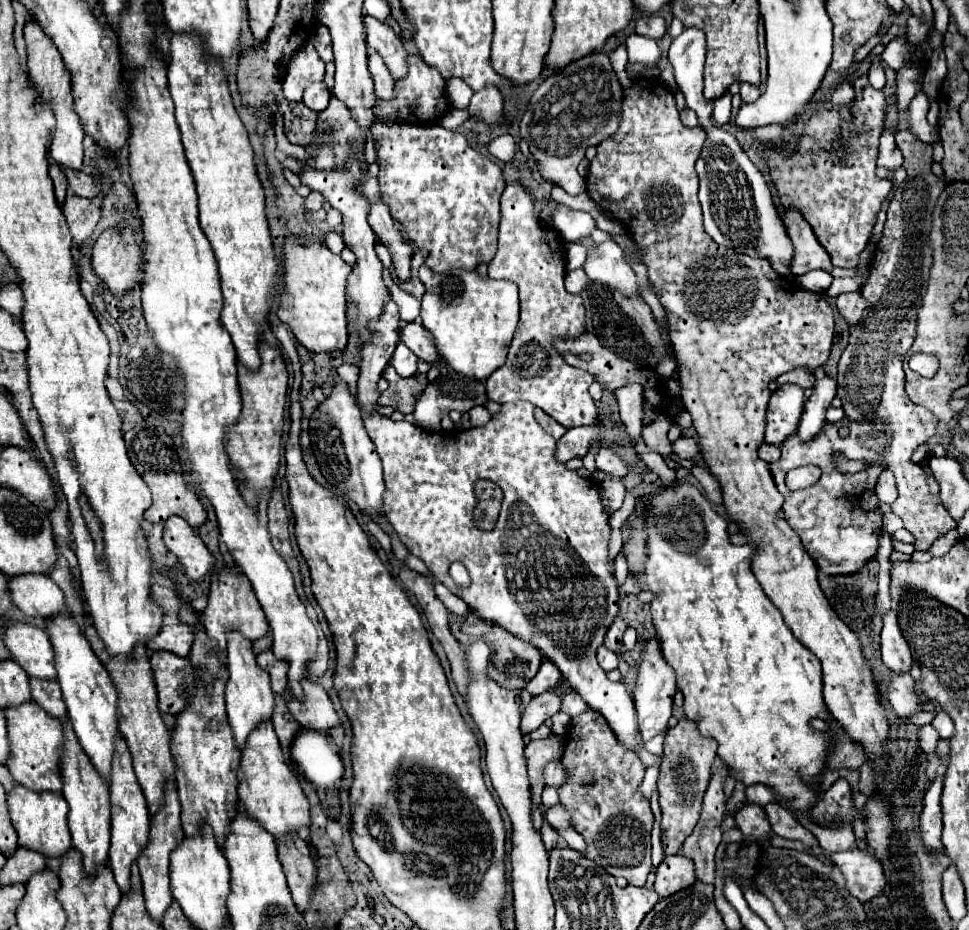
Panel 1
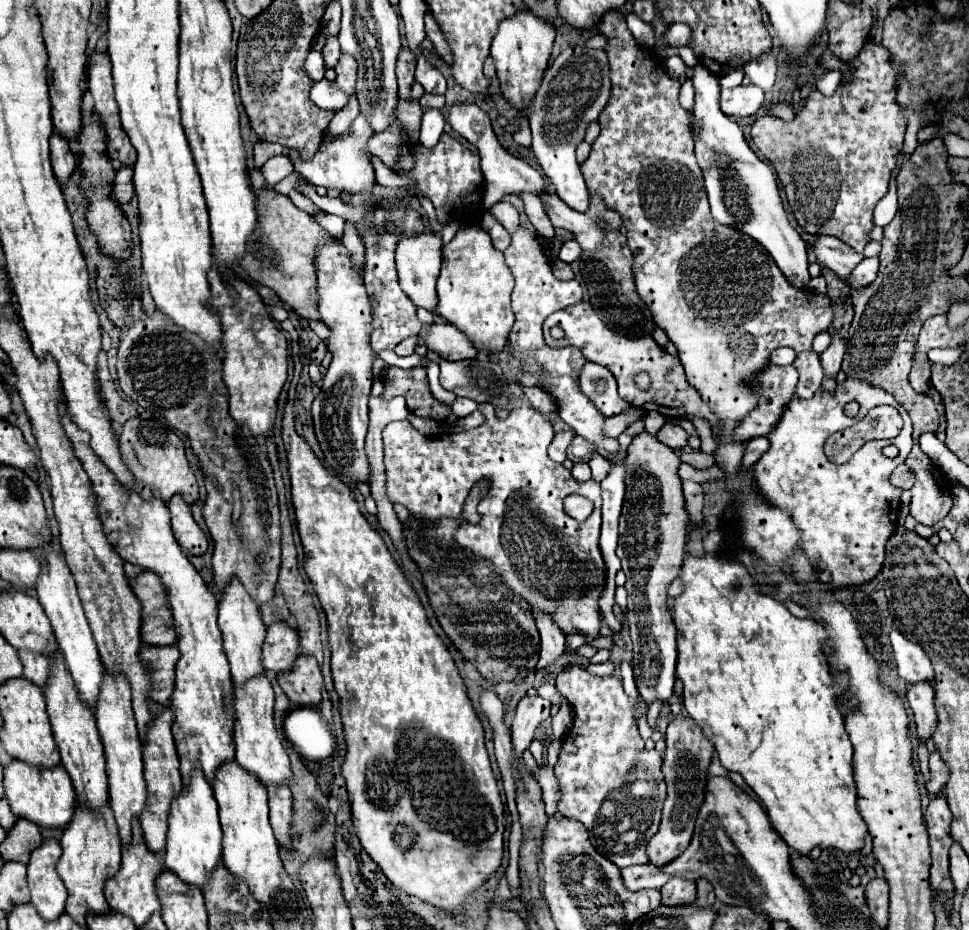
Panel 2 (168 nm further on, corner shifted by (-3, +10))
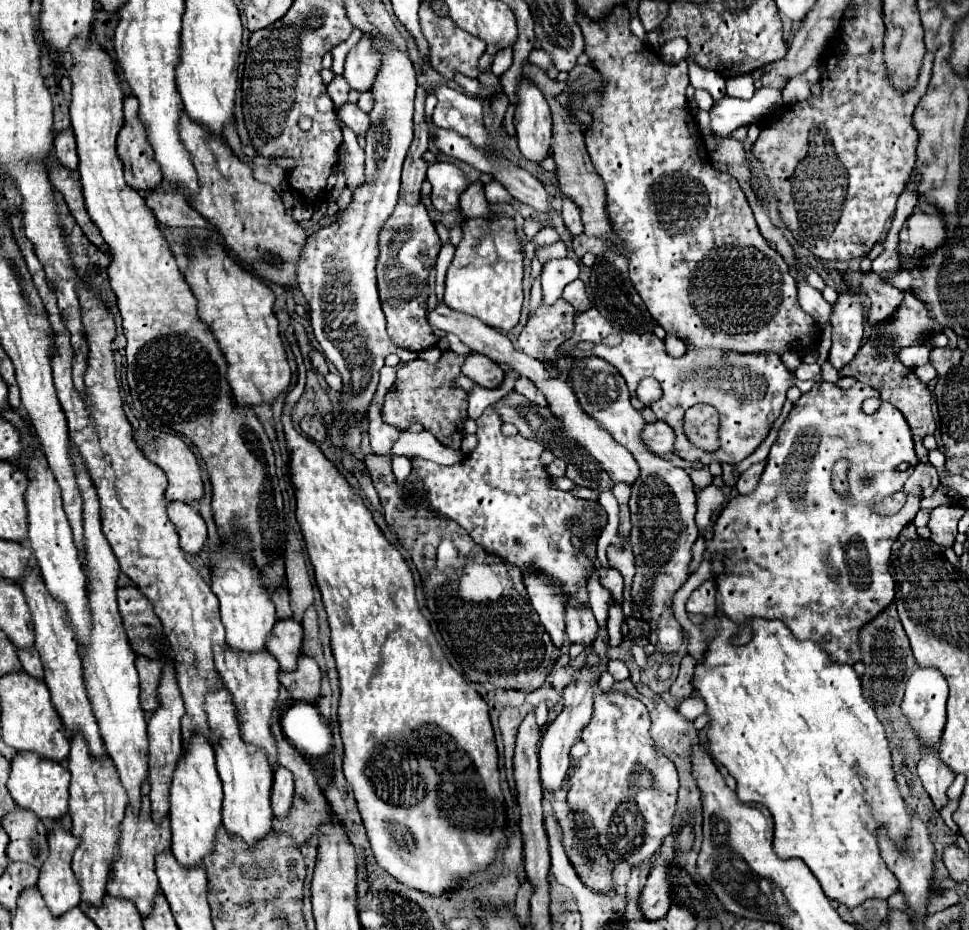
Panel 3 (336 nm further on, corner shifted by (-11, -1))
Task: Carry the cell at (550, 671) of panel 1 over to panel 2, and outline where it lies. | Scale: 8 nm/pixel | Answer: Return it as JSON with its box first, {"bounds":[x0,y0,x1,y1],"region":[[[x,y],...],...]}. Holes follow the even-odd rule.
{"bounds":[534,612,566,670],"region":[[[534,612],[534,618],[536,618],[536,626],[540,630],[540,638],[542,638],[538,670],[544,670],[560,660],[560,656],[564,654],[566,638],[560,632],[560,628],[552,622],[552,616],[548,616],[544,612]]]}

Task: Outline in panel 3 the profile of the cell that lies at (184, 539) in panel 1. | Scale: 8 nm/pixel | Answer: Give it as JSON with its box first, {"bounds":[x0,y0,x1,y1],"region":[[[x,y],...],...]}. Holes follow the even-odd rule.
{"bounds":[168,503,206,555],"region":[[[168,503],[168,519],[178,531],[180,547],[192,555],[196,555],[206,541],[206,523],[200,513],[186,503]]]}

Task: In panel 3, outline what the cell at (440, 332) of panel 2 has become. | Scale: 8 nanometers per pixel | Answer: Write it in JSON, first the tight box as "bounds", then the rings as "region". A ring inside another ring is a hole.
{"bounds":[462,353,504,389],"region":[[[472,353],[464,359],[462,373],[466,373],[474,383],[486,389],[498,389],[504,381],[504,371],[500,369],[500,365],[480,353]]]}

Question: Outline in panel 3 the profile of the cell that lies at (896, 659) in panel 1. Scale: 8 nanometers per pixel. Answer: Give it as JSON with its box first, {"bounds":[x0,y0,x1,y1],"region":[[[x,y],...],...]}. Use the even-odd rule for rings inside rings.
{"bounds":[902,667,948,745],"region":[[[916,667],[906,683],[906,693],[902,701],[902,713],[906,715],[912,731],[920,739],[922,745],[936,745],[942,737],[942,729],[946,723],[946,699],[948,699],[948,683],[940,677],[938,669],[922,669]]]}

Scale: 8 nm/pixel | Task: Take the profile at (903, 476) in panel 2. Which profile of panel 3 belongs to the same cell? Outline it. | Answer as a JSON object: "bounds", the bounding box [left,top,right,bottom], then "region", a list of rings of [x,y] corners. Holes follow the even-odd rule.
{"bounds":[902,463,940,497],"region":[[[918,463],[914,467],[914,473],[908,477],[902,493],[906,493],[906,495],[910,493],[910,495],[918,495],[918,497],[930,497],[938,487],[940,487],[940,479],[938,479],[934,465]]]}

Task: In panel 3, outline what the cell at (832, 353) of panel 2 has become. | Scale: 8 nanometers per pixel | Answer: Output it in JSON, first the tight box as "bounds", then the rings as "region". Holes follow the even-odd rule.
{"bounds":[830,289,864,369],"region":[[[844,289],[834,303],[832,313],[832,349],[830,349],[830,363],[836,369],[842,369],[846,363],[862,347],[864,335],[864,305],[860,295]]]}

